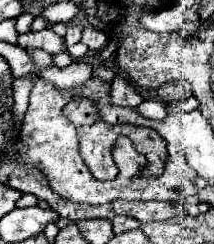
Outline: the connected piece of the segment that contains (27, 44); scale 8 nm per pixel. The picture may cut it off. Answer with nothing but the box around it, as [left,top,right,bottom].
[17,28,63,54]

